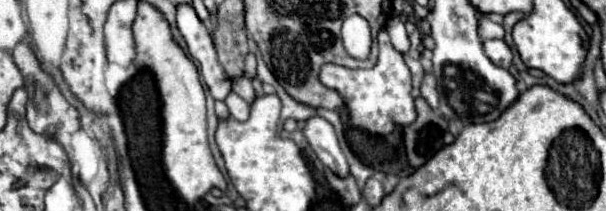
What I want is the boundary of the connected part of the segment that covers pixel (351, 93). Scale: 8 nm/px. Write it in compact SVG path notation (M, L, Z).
M382 28L377 34L379 55L377 64L371 70L351 70L339 64L323 64L319 80L341 94L349 108L349 118L355 128L361 128L371 134L387 136L393 132L395 125L407 126L417 116L415 102L411 96L411 72L403 60L403 54L395 54L395 48L389 40L387 30Z

